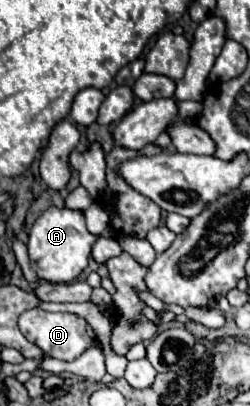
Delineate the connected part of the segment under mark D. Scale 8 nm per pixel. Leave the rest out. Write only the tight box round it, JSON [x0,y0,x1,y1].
[19,308,97,360]

